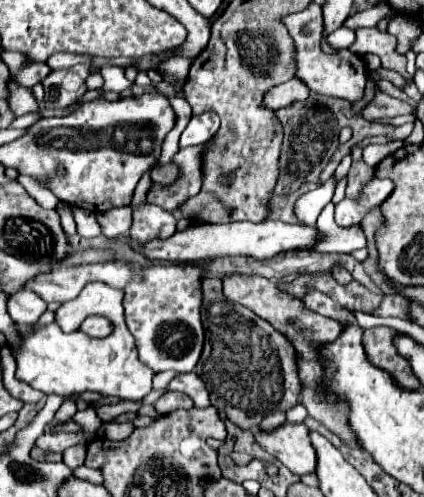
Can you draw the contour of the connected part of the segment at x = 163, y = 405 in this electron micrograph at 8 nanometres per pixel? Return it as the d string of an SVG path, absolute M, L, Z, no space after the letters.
M165 392L157 402L155 402L155 410L159 412L159 414L167 414L167 412L171 412L171 410L179 410L179 408L185 408L185 410L189 410L189 408L193 408L193 400L187 396L187 394L183 394L183 392Z

